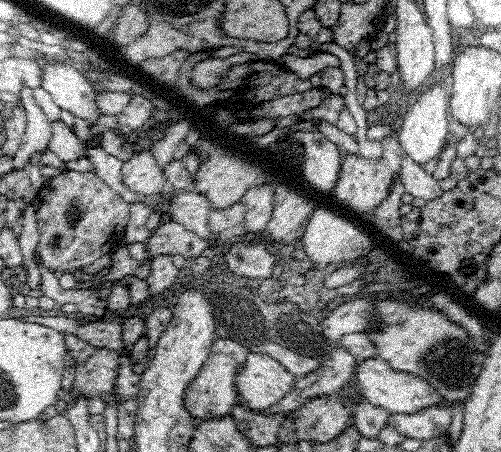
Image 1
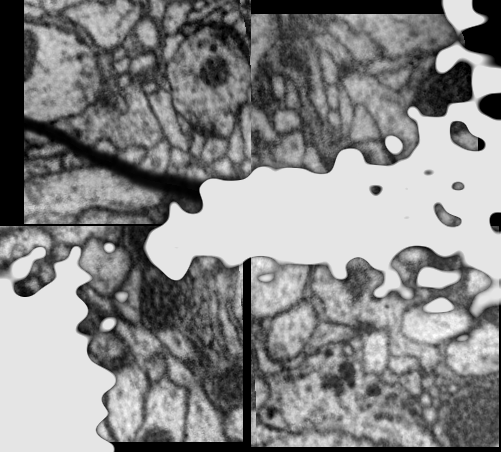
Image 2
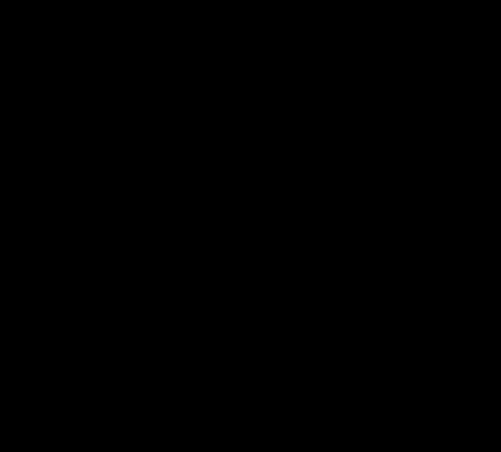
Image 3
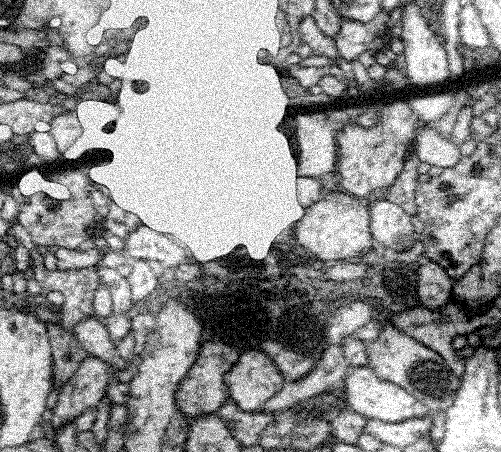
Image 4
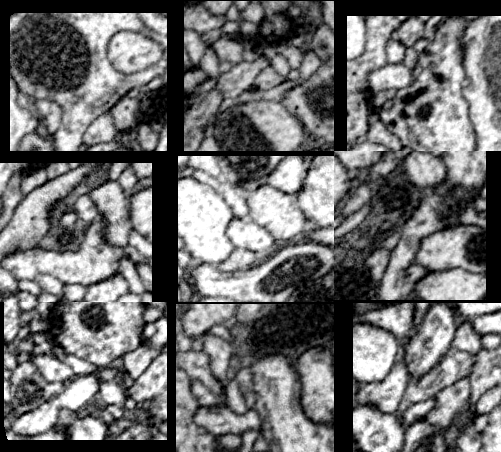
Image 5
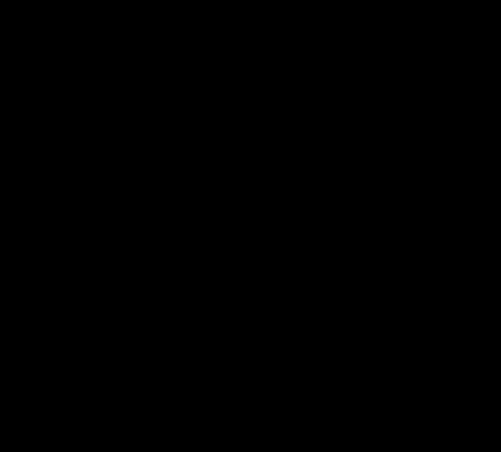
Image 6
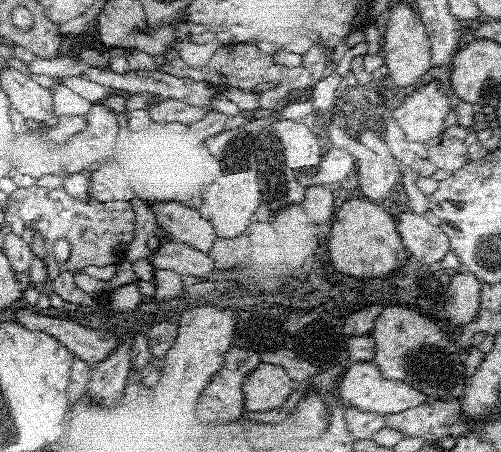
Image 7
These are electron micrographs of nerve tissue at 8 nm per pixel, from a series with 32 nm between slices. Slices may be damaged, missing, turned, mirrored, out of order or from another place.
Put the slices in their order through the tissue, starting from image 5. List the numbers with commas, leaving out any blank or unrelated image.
5, 2, 4, 1, 7

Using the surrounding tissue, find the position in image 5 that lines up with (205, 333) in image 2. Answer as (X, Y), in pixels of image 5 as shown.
(360, 234)

